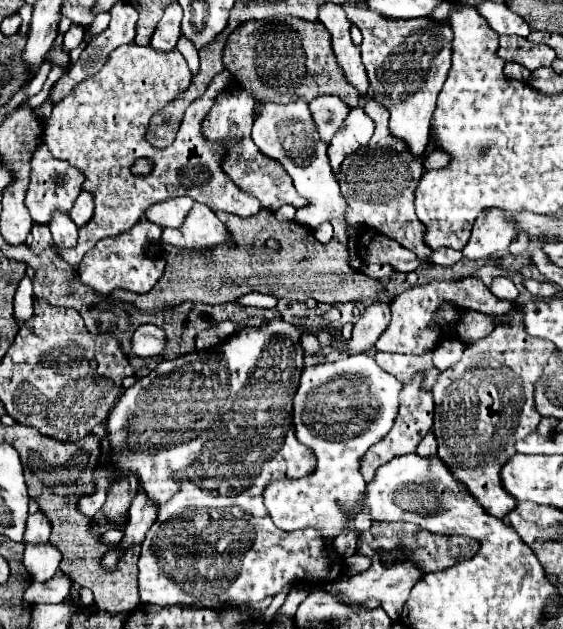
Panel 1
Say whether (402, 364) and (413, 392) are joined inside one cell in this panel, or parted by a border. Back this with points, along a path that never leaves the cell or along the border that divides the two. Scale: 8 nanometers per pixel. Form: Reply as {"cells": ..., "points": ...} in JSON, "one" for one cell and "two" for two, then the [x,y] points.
{"cells":"two","points":[[404,384],[410,383],[413,380],[414,376],[418,375],[420,372],[424,372],[425,378],[423,387],[428,392],[431,392]]}

